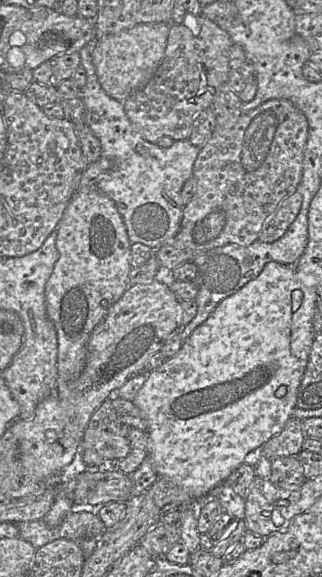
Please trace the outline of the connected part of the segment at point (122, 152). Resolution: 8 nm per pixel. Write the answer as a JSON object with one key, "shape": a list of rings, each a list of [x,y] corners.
{"shape":[[[91,45],[83,47],[79,54],[81,66],[87,74],[87,83],[81,89],[80,96],[85,106],[85,122],[100,140],[101,157],[109,158],[114,162],[114,167],[102,175],[96,188],[115,202],[126,225],[130,242],[142,243],[152,250],[157,250],[180,229],[183,208],[186,205],[181,199],[181,189],[193,174],[193,166],[200,148],[192,145],[188,139],[177,140],[168,148],[161,148],[156,143],[146,141],[132,126],[125,113],[124,103],[110,97],[99,83],[92,59]]]}

